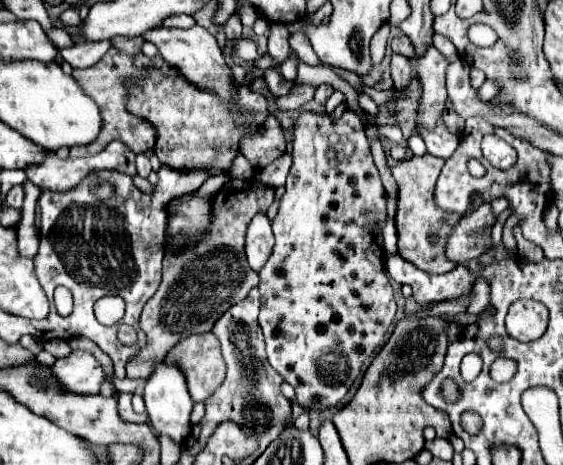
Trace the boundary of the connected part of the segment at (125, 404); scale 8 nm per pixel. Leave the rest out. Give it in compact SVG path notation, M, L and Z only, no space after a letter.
M122 392L119 393L118 398L118 412L121 418L127 422L134 423L146 423L147 414L138 414L133 410L132 407L132 393Z

